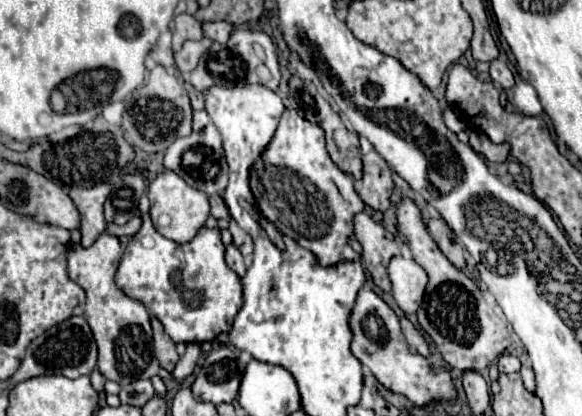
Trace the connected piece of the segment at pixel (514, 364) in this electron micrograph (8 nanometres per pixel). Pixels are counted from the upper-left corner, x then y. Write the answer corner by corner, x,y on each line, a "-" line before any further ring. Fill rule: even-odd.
503,353
499,357
499,371
501,373
513,373
513,371
519,371
519,369
521,369
521,361
515,355

